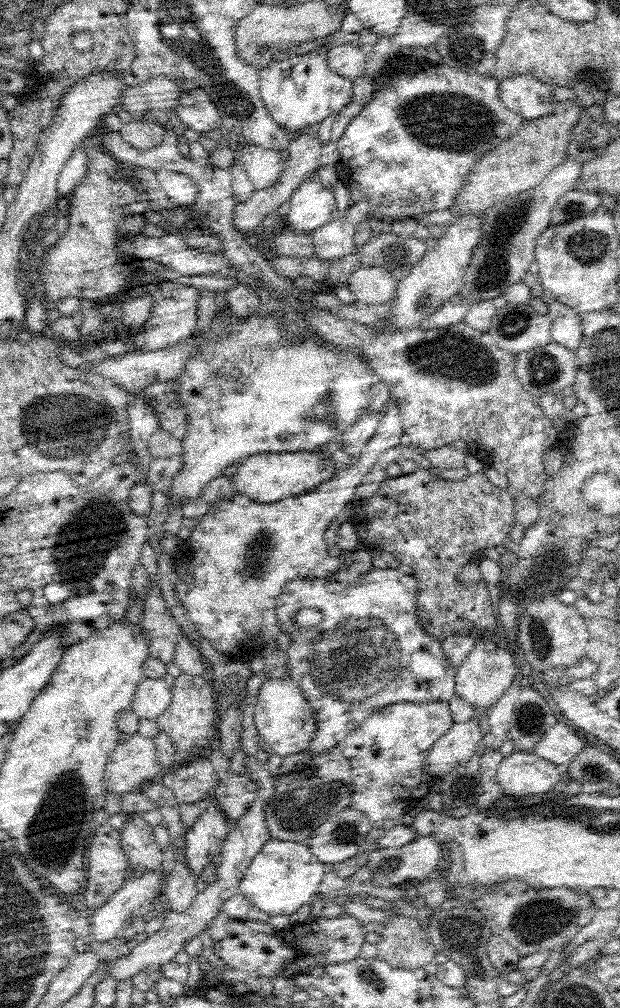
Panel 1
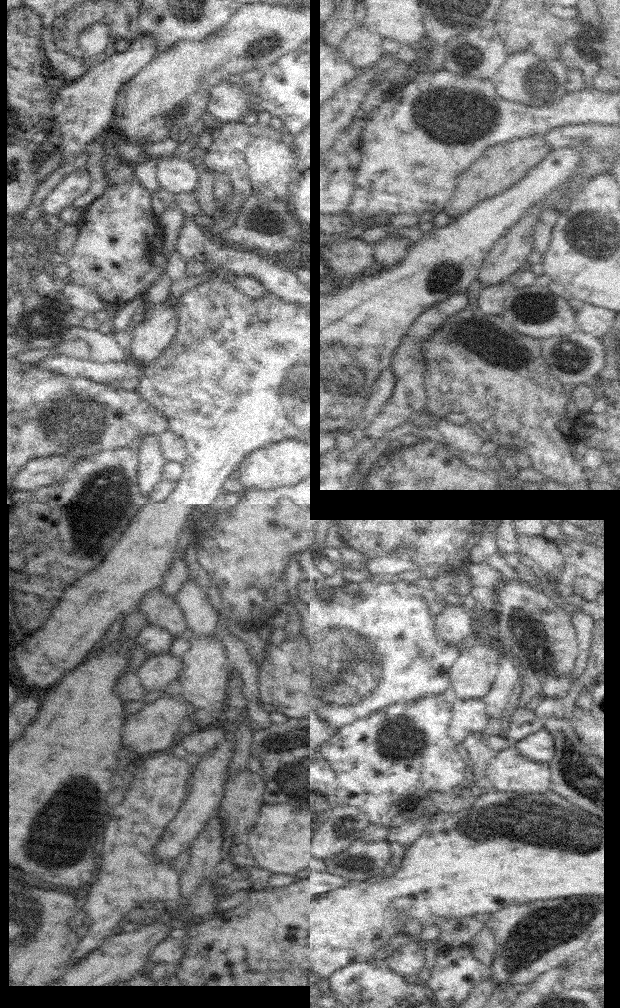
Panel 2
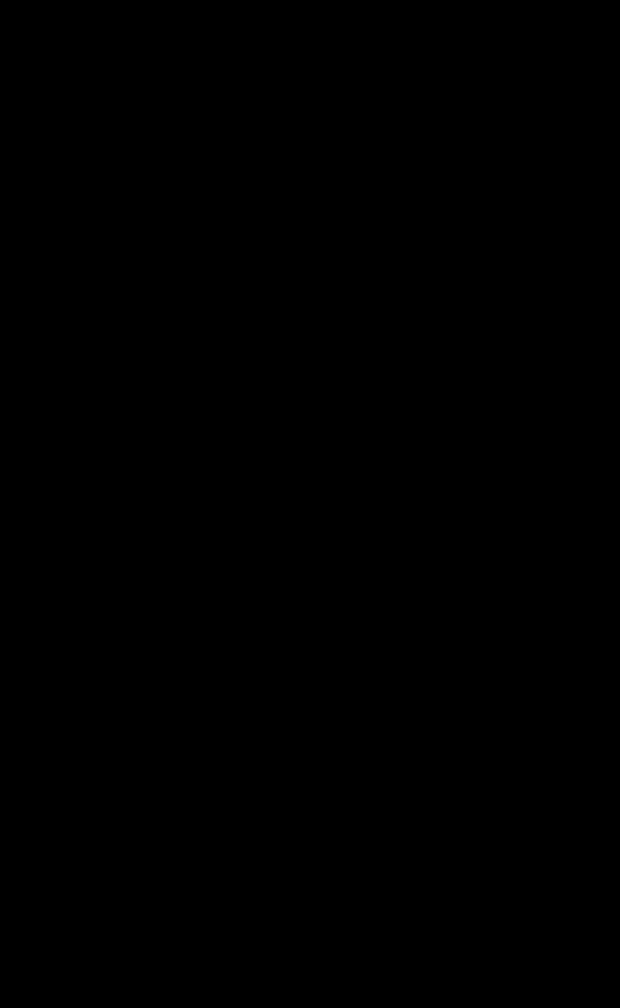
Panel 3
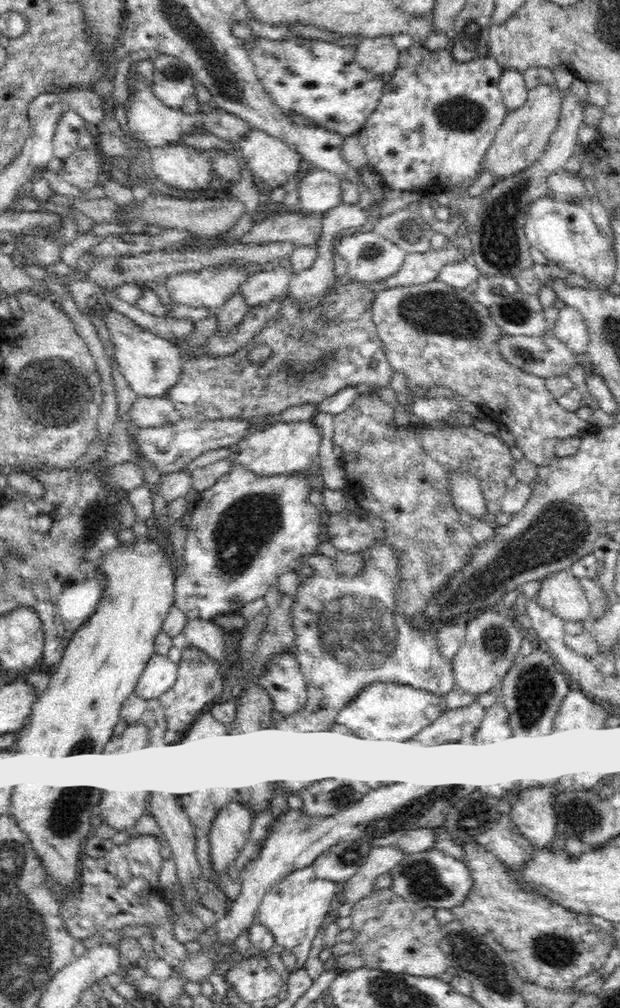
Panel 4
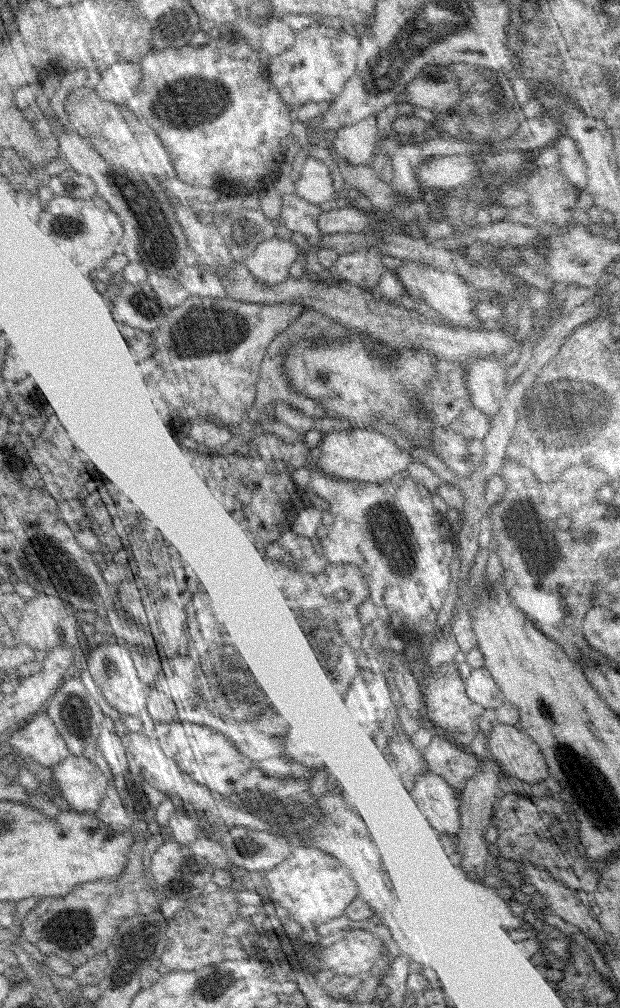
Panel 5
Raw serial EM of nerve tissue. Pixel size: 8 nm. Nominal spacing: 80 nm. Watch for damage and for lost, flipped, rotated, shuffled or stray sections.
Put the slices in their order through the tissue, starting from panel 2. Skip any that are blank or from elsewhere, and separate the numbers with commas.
2, 1, 5, 4

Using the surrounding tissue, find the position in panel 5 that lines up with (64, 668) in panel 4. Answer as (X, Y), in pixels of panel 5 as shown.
(570, 668)

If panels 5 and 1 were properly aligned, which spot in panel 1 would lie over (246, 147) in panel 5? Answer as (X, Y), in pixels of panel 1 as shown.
(387, 169)

